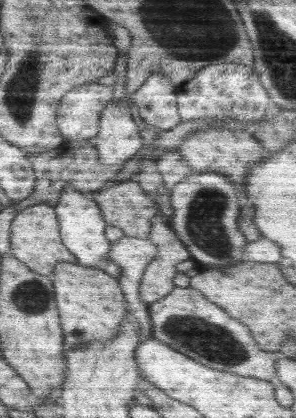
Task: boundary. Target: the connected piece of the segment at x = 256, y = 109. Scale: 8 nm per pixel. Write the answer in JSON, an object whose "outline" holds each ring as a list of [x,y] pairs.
{"outline":[[[214,63],[205,67],[190,81],[179,85],[176,95],[181,121],[186,122],[203,117],[232,119],[233,123],[227,125],[230,130],[250,130],[251,125],[265,116],[265,110],[271,103],[257,71],[252,65],[240,63]]]}

